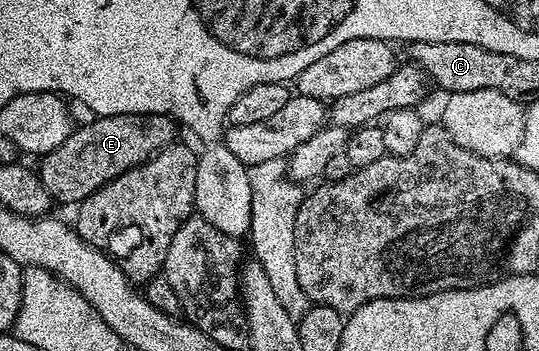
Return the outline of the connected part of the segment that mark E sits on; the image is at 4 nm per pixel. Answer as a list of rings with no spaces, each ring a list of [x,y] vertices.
[[[107,115],[94,116],[86,125],[78,124],[73,133],[55,151],[40,158],[39,176],[43,187],[54,202],[62,201],[70,207],[87,200],[99,187],[136,165],[149,161],[161,149],[178,140],[179,126],[172,117],[163,115]]]

